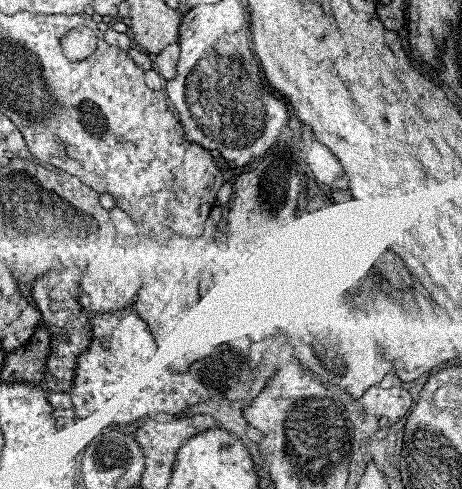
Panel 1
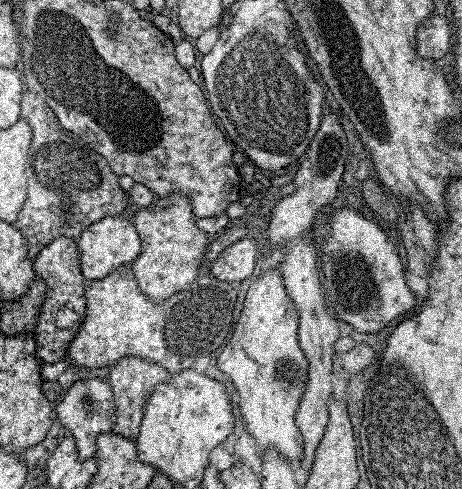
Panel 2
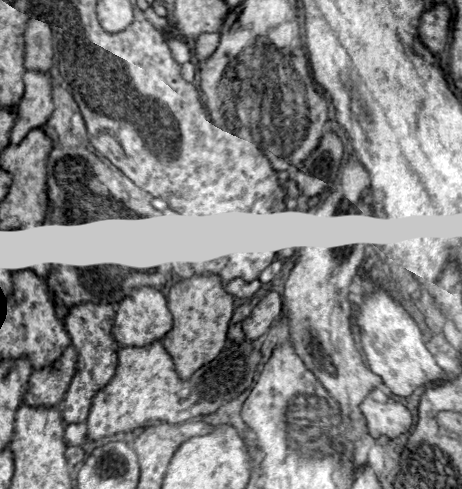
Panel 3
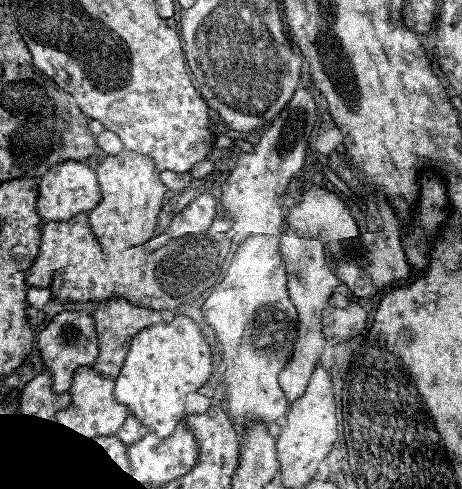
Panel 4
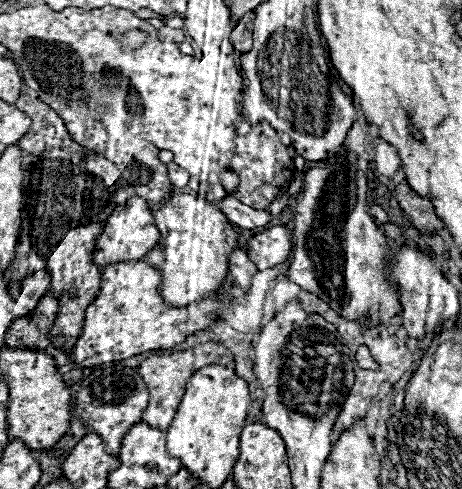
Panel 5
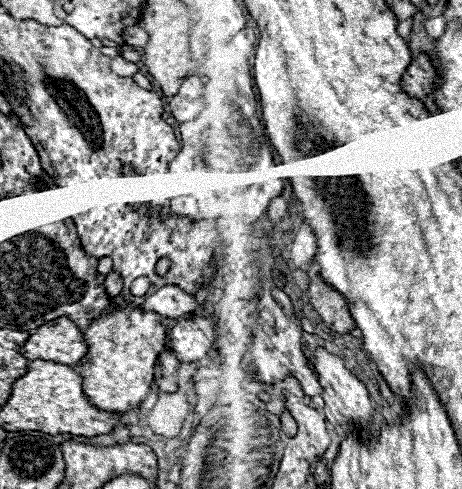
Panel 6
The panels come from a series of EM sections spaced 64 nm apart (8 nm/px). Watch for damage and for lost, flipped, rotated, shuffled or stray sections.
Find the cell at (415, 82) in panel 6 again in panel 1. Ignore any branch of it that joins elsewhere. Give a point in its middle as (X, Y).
(391, 8)

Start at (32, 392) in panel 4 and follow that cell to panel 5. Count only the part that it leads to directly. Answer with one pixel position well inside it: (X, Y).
(88, 465)

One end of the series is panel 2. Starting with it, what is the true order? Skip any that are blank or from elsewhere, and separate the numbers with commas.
2, 4, 3, 1, 5, 6

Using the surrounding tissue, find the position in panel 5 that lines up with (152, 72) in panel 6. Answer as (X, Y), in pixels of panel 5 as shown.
(193, 36)

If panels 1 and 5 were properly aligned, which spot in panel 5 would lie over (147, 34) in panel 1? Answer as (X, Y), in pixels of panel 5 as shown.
(203, 31)

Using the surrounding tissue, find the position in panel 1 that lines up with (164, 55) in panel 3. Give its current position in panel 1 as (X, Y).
(129, 70)

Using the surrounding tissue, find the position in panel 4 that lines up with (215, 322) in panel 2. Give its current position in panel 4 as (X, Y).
(207, 265)

